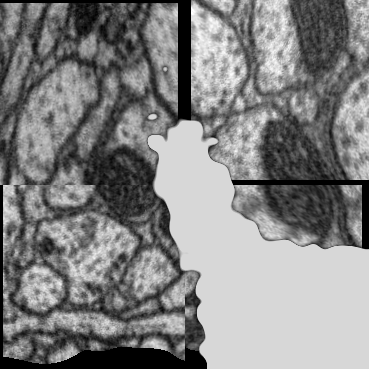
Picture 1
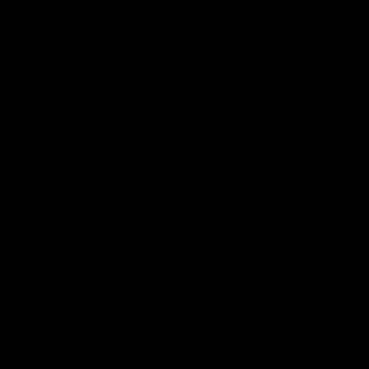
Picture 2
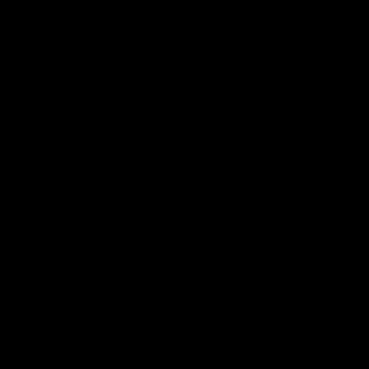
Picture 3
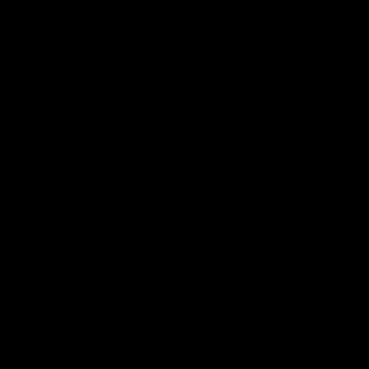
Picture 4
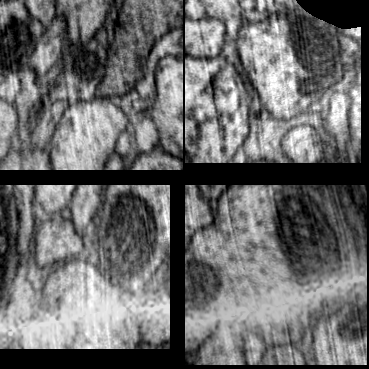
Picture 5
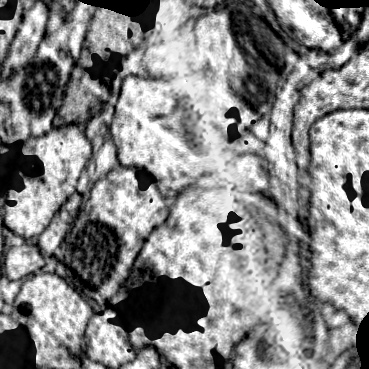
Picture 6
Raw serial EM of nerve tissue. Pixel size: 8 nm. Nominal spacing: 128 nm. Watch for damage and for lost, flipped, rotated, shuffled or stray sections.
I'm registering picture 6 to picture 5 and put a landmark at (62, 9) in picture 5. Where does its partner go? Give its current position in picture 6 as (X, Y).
(22, 26)

